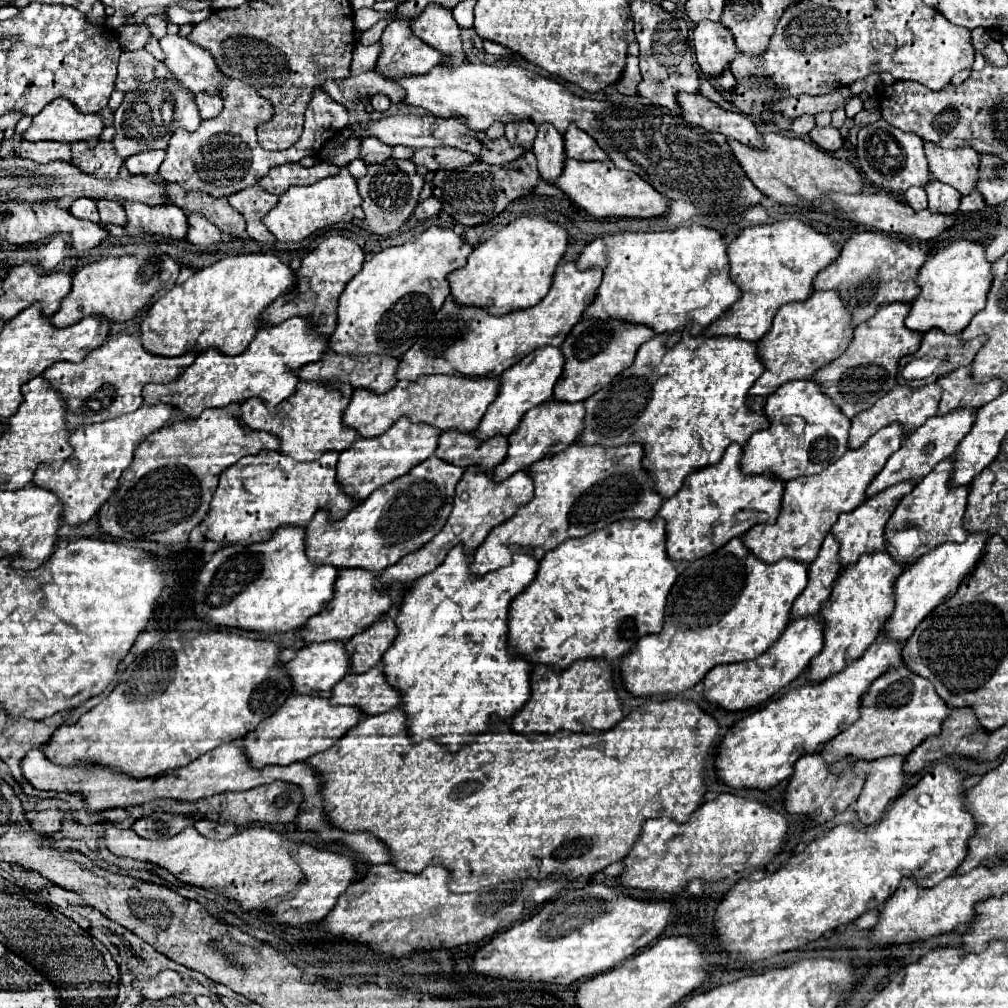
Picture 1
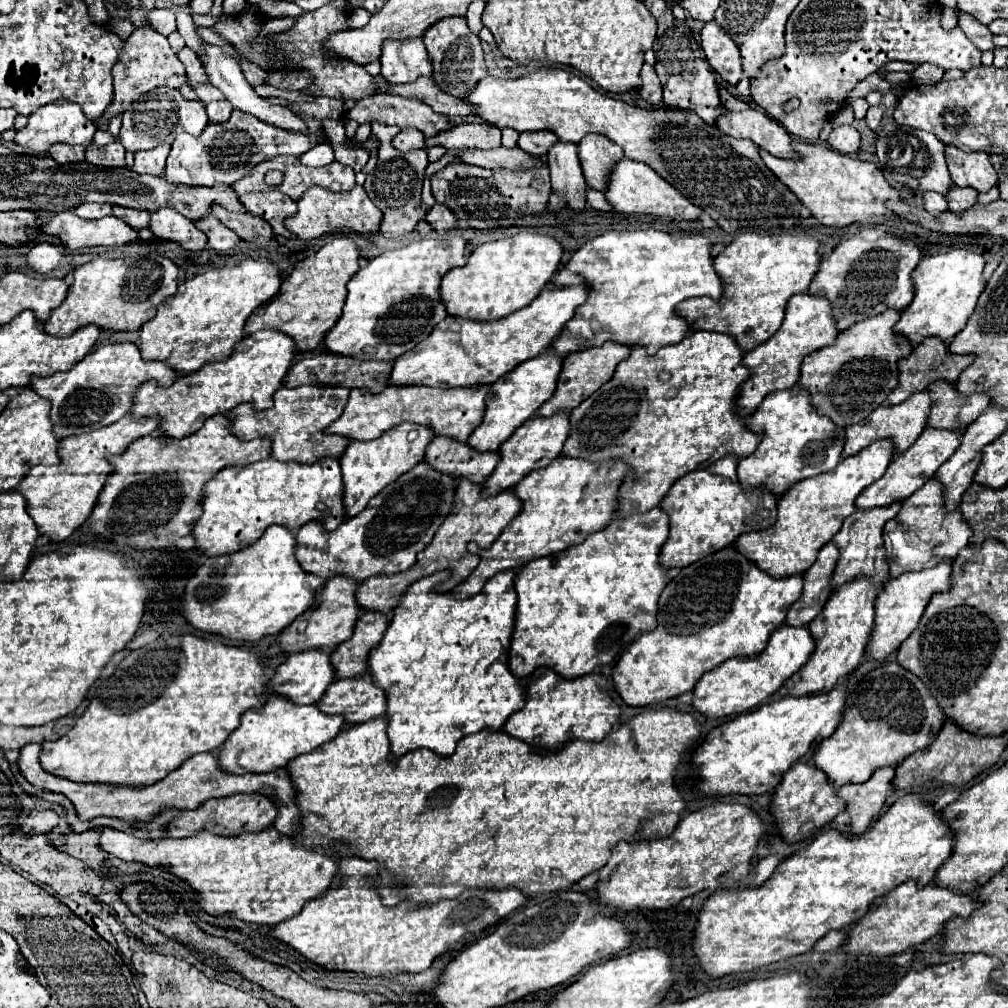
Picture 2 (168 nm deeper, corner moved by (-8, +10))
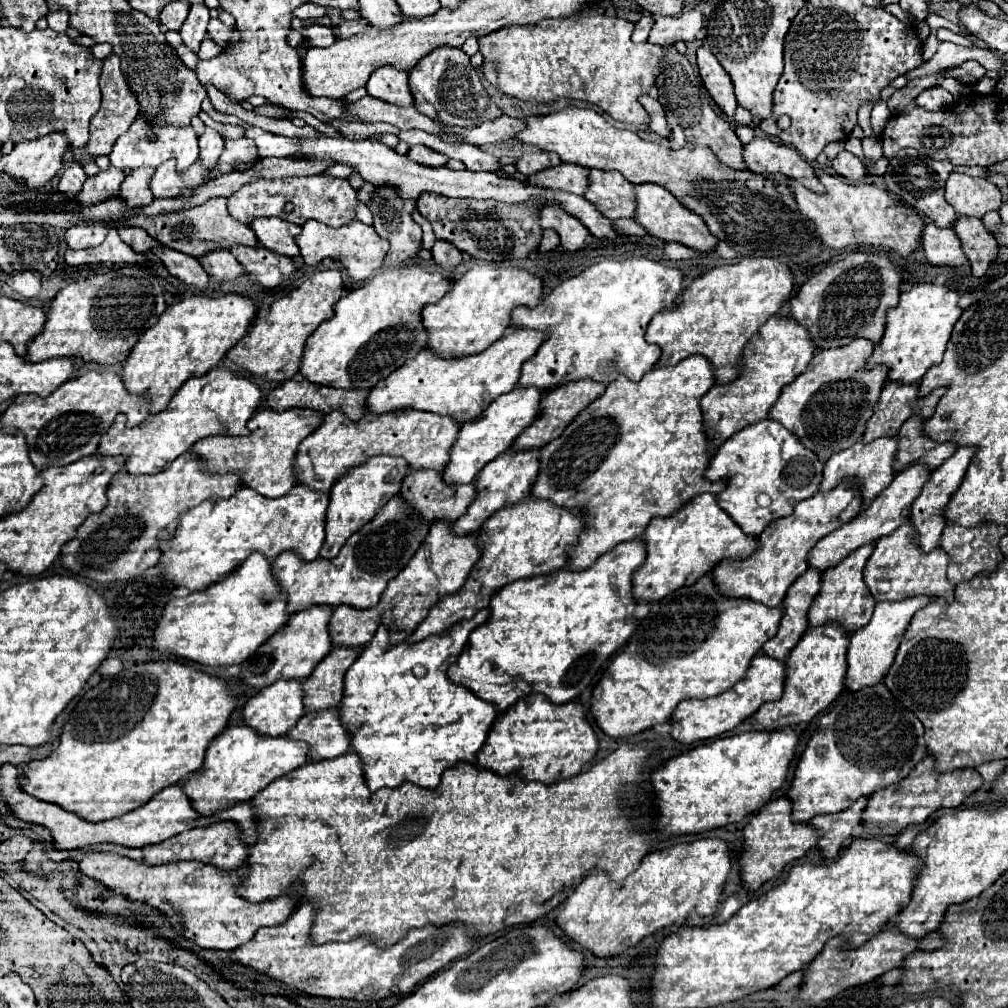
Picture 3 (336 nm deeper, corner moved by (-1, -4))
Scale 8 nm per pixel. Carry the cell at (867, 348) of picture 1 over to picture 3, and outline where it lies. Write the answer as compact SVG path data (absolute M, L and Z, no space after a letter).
M859 338L841 348L817 350L807 370L783 388L779 400L769 412L769 418L781 422L793 434L799 434L803 444L821 460L853 446L861 440L865 424L875 412L875 404L889 374L883 364L867 368L873 348L875 344L871 340Z

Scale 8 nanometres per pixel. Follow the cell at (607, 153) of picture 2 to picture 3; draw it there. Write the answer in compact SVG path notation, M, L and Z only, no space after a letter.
M589 168L589 186L583 196L593 202L605 218L633 218L635 198L631 188L633 184L619 172Z

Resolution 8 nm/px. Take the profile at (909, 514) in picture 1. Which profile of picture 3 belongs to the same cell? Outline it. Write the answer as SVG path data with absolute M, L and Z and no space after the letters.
M909 520L875 544L875 550L863 570L863 576L877 602L903 600L915 594L943 596L947 602L951 602L955 588L947 578L947 566L949 566L949 556L941 548L935 548L933 552L927 554L921 550L921 546L917 544L917 530Z

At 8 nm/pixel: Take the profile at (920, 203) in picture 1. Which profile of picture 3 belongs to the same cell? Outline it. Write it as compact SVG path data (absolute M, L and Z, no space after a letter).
M935 222L925 224L923 236L923 250L929 260L929 264L947 264L947 266L957 266L961 274L969 274L971 266L961 252L961 244L957 234L951 228L939 228Z

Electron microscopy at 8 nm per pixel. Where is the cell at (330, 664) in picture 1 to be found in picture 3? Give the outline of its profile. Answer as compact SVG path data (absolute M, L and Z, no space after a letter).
M277 680L259 690L243 708L243 720L257 732L281 736L305 714L303 680Z

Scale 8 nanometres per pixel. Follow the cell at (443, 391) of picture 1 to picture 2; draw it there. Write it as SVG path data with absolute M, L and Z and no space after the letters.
M388 386L380 394L370 394L370 392L362 394L362 390L354 388L354 390L350 390L350 398L348 398L348 402L344 406L344 414L326 428L326 434L338 434L338 436L344 436L348 440L374 440L374 438L380 438L384 432L392 430L394 426L398 426L402 422L412 422L412 424L420 424L420 426L432 428L434 436L446 436L446 438L452 438L452 440L466 442L468 436L472 434L474 426L478 424L478 420L482 420L482 416L484 416L484 406L486 406L488 390L490 390L490 386L480 386L480 388Z

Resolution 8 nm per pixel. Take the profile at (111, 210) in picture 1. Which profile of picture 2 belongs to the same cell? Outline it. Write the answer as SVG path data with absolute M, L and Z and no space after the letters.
M114 208L112 212L116 218L124 220L134 230L142 230L150 226L150 212L146 210L132 210L132 208Z

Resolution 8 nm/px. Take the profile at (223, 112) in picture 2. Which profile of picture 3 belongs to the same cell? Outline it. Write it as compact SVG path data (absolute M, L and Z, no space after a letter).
M205 128L205 132L199 136L199 148L201 148L199 158L205 168L215 168L221 152L223 152L223 144L225 144L225 140L217 130Z

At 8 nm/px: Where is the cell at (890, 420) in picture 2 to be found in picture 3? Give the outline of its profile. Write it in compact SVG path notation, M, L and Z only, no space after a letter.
M883 436L877 438L873 442L855 442L855 446L841 450L839 454L833 454L827 462L825 462L825 472L823 472L823 482L821 482L821 492L831 490L833 486L837 486L843 478L855 476L861 484L863 490L863 508L867 508L871 504L871 500L887 486L887 482L891 482L891 478L895 478L895 470L893 470L893 462L895 462L895 454L899 450L899 436Z

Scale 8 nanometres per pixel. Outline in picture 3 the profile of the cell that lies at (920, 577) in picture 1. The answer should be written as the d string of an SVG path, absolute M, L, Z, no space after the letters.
M909 596L909 598L903 598L899 602L879 602L875 606L875 612L869 620L867 626L855 630L851 634L851 644L849 644L849 652L847 652L847 664L849 664L849 670L847 670L847 688L849 690L859 690L859 688L865 688L865 686L871 686L875 682L881 682L887 674L887 670L891 668L891 662L895 660L895 650L899 648L899 642L913 618L913 614L927 606L931 602L931 596Z

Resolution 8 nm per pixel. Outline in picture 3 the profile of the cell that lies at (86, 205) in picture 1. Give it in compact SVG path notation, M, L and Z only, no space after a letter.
M77 224L65 230L65 242L69 248L89 248L101 244L107 232L107 224Z

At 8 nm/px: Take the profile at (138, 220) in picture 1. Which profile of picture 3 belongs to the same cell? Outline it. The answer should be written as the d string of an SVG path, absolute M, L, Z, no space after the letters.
M157 246L157 248L153 248L153 252L161 258L161 262L167 266L167 270L173 276L177 276L179 280L183 280L185 284L193 284L197 290L207 288L209 274L203 270L203 266L199 264L197 258L191 258L179 250L169 250L167 246Z

